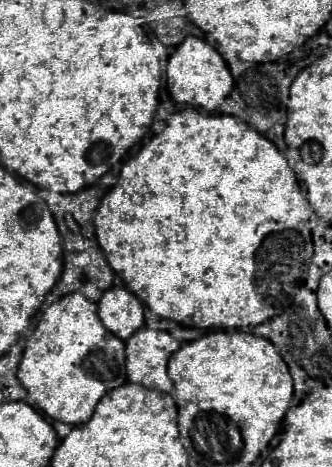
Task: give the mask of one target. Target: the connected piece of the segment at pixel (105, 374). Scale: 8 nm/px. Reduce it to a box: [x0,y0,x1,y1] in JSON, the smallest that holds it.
[17,291,127,423]

